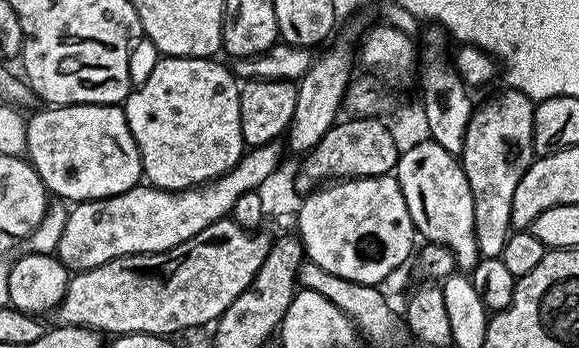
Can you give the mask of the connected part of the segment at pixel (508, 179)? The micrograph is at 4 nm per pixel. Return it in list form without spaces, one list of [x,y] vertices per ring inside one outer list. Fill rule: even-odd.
[[[508,87],[474,108],[467,123],[459,160],[474,196],[474,235],[481,257],[500,257],[513,229],[511,199],[519,179],[535,160],[533,152],[533,111],[535,102]]]

